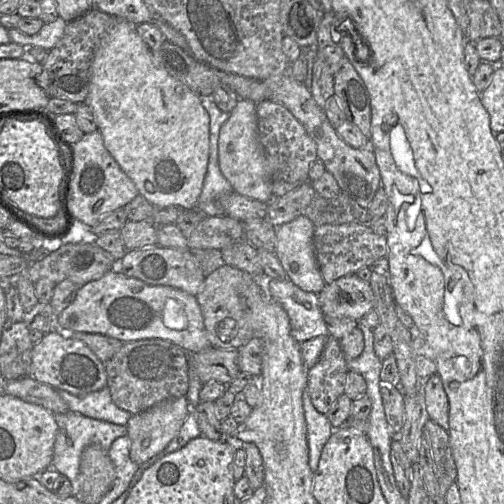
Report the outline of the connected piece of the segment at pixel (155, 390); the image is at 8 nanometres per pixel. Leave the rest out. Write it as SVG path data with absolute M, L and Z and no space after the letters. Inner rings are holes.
M158 338L123 342L105 364L107 387L120 409L138 414L163 401L186 396L189 388L188 353Z

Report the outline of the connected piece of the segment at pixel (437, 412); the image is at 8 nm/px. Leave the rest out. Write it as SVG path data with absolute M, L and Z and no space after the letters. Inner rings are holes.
M436 373L424 382L424 402L429 418L449 430L449 401L440 376Z

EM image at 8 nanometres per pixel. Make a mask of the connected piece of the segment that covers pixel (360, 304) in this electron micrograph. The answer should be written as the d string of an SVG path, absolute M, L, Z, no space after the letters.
M355 274L325 284L319 293L322 313L329 317L345 317L356 321L374 309L374 295L370 284Z

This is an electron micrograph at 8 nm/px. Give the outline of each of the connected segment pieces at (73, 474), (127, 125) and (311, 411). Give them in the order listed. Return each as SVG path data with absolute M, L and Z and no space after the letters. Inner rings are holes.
M73 411L56 414L54 418L58 432L54 445L52 467L70 480L72 495L77 496L80 490L80 460L83 450L88 446L98 445L107 452L115 439L128 434L127 426L92 419Z
M116 19L100 40L91 65L89 93L84 102L93 111L105 148L134 182L139 194L157 207L196 208L209 159L209 114L197 93L159 65L137 33L135 24Z
M307 389L303 392L302 400L307 427L308 464L311 471L315 472L322 449L334 428L326 418L326 415L315 409Z

